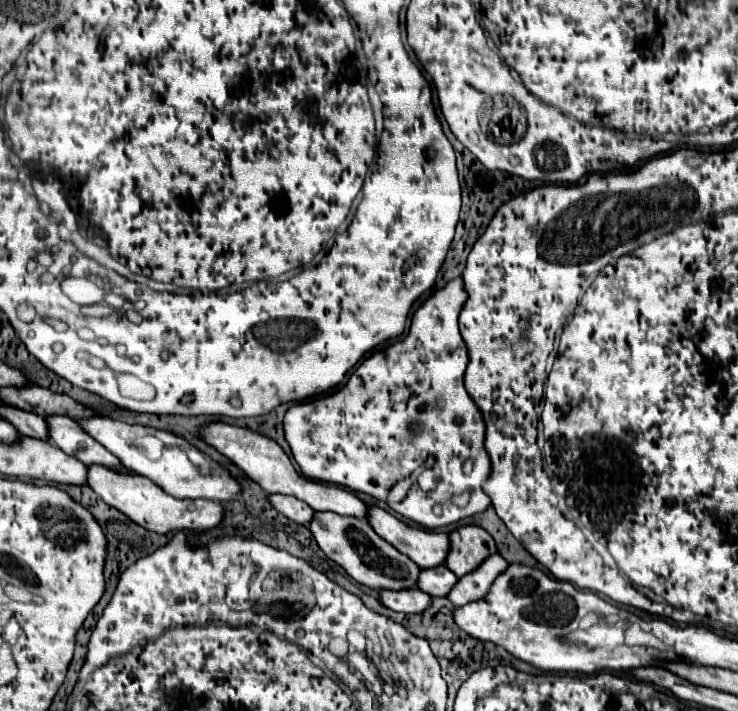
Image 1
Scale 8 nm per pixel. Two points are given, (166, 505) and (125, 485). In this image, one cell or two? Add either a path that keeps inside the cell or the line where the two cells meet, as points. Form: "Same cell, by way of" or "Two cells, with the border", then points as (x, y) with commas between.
Same cell, by way of (149, 504)

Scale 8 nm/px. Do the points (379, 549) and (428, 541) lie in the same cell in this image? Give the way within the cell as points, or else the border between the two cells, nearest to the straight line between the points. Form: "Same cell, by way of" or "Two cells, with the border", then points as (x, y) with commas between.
Two cells, with the border (368, 521), (372, 529), (381, 538), (386, 539), (399, 552), (411, 558), (421, 568), (421, 571)

